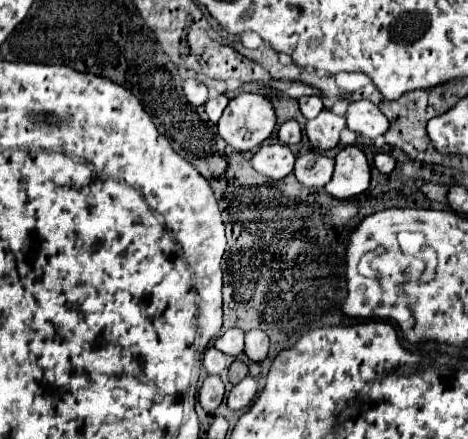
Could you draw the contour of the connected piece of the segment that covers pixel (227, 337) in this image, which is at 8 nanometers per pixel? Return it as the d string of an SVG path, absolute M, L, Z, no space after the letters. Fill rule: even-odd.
M233 327L233 329L227 329L223 335L217 337L215 341L215 347L219 351L223 351L225 355L231 355L231 357L237 357L243 353L243 331Z

